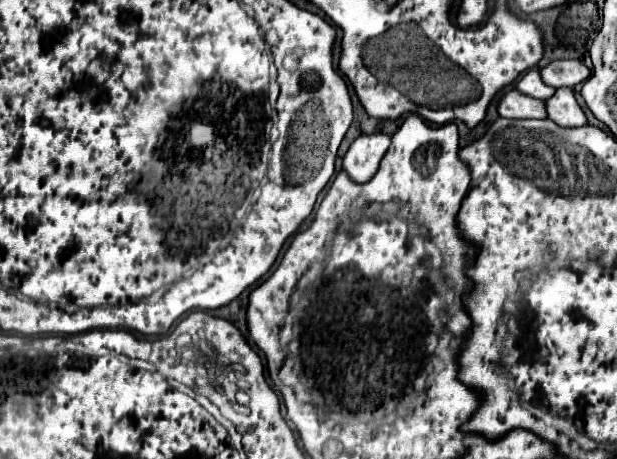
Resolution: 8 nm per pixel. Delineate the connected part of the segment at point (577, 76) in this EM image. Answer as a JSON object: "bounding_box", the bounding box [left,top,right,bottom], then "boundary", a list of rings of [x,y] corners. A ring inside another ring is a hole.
{"bounding_box":[541,60,589,88],"boundary":[[[555,60],[541,70],[541,78],[547,86],[561,88],[561,86],[577,86],[589,78],[589,68],[579,60]]]}

